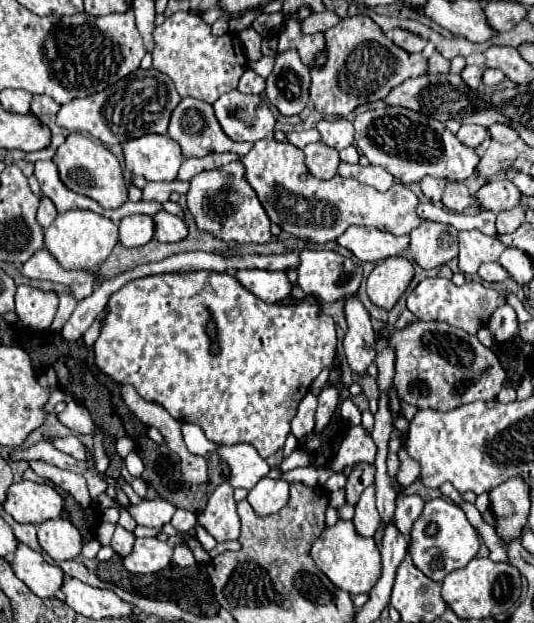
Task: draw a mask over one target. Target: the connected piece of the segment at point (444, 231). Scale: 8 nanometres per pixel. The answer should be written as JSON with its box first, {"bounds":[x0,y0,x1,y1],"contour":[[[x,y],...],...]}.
{"bounds":[409,220,457,270],"contour":[[[423,220],[411,232],[409,256],[425,270],[449,262],[457,256],[457,230],[449,224]]]}

